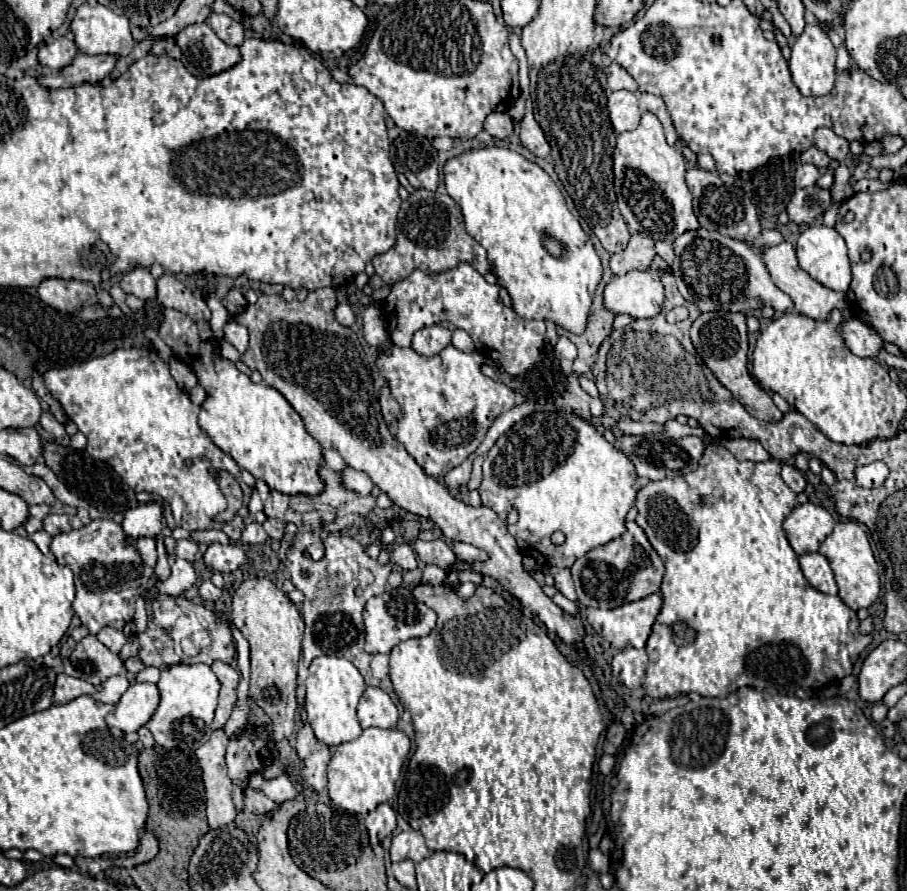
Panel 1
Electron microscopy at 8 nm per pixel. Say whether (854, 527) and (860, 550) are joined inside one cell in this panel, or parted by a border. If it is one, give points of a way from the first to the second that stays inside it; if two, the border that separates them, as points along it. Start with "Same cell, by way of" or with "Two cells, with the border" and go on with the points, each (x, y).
Same cell, by way of (849, 537)

